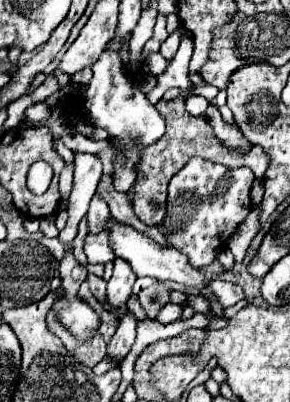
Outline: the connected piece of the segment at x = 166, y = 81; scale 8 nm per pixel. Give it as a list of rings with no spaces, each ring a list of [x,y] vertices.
[[[183,31],[179,51],[175,53],[173,61],[169,63],[167,71],[157,77],[157,87],[147,95],[151,103],[157,103],[163,93],[172,87],[180,88],[186,98],[191,96],[192,83],[189,81],[189,59],[193,55],[193,39]]]

